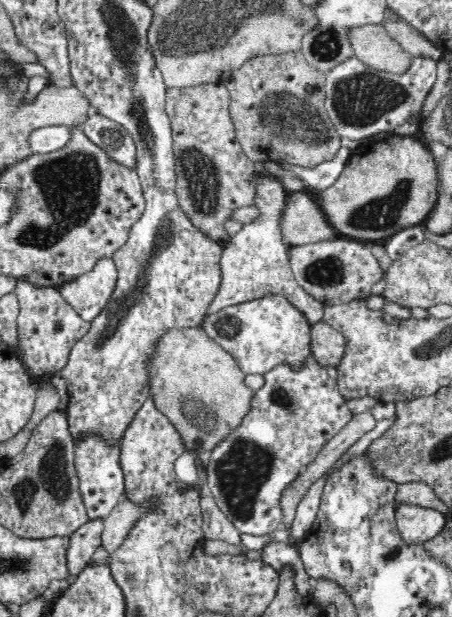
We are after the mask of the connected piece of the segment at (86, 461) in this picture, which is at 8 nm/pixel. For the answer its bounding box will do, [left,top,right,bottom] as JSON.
[75,439,125,519]

